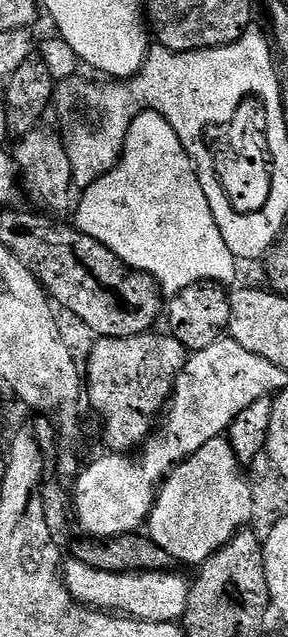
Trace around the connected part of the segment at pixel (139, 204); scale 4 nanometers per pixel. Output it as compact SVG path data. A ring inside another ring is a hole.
M151 111L140 112L134 118L125 135L125 145L121 147L121 157L118 158L117 165L107 174L103 174L103 178L95 181L90 188L84 189L80 195L81 201L78 204L76 201L75 204L75 212L77 208L75 227L83 234L103 242L103 246L107 246L107 250L111 250L111 254L118 256L128 268L134 268L136 272L147 273L157 283L157 287L161 289L166 297L179 294L179 290L187 290L187 286L191 286L195 282L203 282L204 280L213 280L217 284L226 286L234 283L232 280L237 276L239 261L236 256L231 254L231 250L227 250L227 242L223 242L223 234L219 230L219 226L215 226L215 214L211 214L211 206L207 202L207 194L203 194L203 186L197 177L197 167L193 164L192 156L187 154L179 134L175 134L171 122L167 122L167 118L161 117L159 113Z

